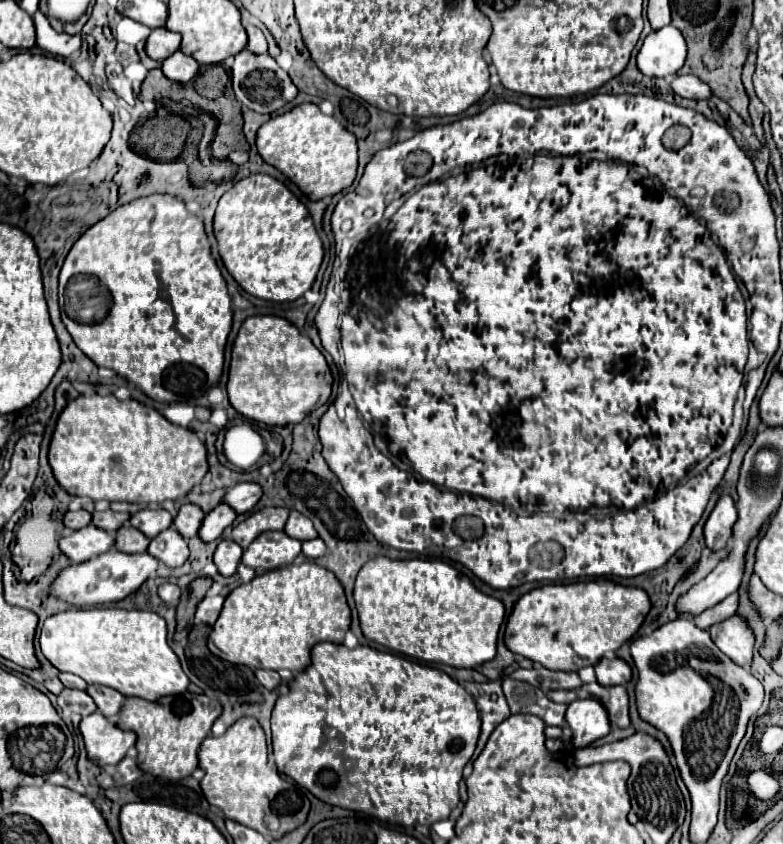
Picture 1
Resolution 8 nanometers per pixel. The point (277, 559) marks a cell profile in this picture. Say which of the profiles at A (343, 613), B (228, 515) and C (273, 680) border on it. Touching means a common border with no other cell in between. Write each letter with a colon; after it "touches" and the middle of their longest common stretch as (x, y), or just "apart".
A: touches (275, 568)
B: apart
C: apart

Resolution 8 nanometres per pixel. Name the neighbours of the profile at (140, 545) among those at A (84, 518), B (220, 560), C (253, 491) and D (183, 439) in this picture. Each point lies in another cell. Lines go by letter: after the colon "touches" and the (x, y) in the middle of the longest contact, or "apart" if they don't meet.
A: apart
B: apart
C: apart
D: apart

